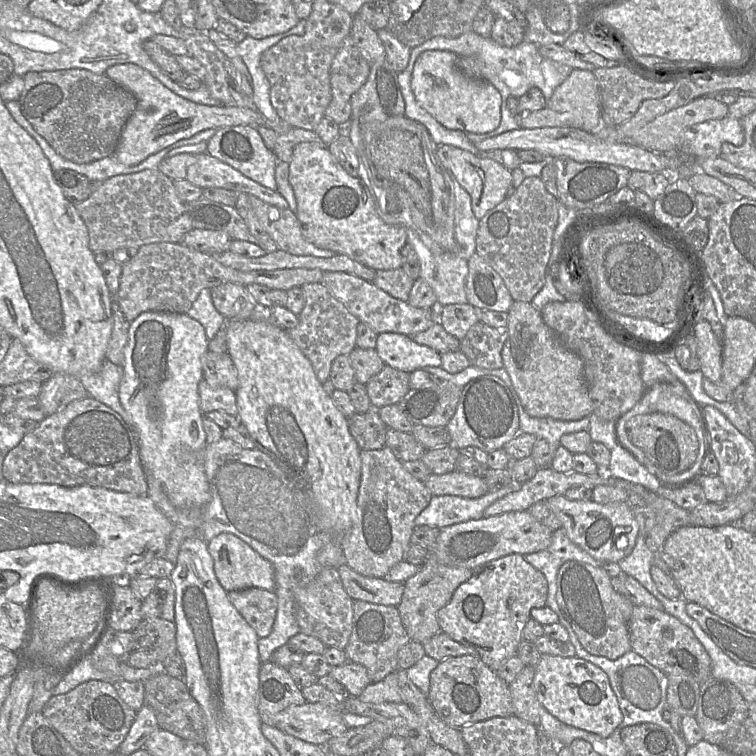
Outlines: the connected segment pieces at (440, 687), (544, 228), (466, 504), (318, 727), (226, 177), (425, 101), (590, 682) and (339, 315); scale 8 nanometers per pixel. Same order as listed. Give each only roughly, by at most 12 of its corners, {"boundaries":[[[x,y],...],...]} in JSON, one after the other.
{"boundaries":[[[478,655],[448,657],[427,698],[451,727],[513,715],[509,685]],[[540,177],[479,220],[514,301],[543,288],[558,199]],[[508,484],[479,498],[433,496],[415,526],[443,529],[484,518],[518,490]],[[321,703],[289,706],[275,727],[324,746],[347,731],[343,710]],[[208,153],[186,179],[201,188],[254,195],[278,208],[285,198]],[[421,53],[415,99],[447,129],[491,132],[501,95],[455,53]],[[542,655],[539,702],[562,723],[608,737],[622,722],[599,667]],[[323,284],[287,331],[319,382],[356,347],[360,321]]]}

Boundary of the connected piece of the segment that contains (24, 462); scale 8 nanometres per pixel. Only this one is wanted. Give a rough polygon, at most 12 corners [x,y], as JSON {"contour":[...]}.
{"contour":[[90,397],[3,459],[14,484],[147,496],[134,429]]}

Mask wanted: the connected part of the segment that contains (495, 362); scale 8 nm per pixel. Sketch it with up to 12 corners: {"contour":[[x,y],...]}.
{"contour":[[474,324],[460,340],[472,366],[503,367],[508,329]]}

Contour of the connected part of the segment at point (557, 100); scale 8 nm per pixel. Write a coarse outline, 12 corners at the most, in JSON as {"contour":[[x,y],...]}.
{"contour":[[573,69],[547,106],[567,113],[570,127],[598,133],[599,83],[592,71]]}

